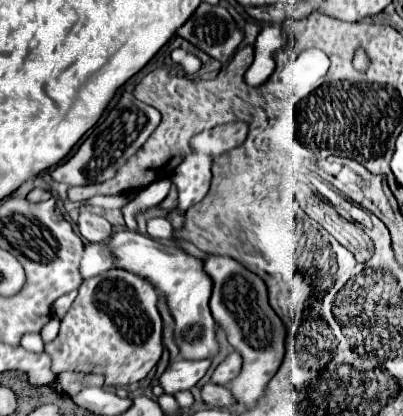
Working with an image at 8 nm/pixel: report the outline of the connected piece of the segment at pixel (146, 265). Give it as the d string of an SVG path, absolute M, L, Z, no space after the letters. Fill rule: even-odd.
M126 219L126 229L116 233L116 259L112 259L112 247L104 243L86 243L82 255L82 277L94 277L108 267L122 267L146 277L164 297L168 309L174 317L174 341L184 359L212 359L218 353L216 341L216 321L208 309L208 297L212 291L212 281L202 271L202 263L198 257L190 257L176 249L176 245L168 241L156 241L146 235L140 235ZM152 243L156 243L156 259L152 259Z

